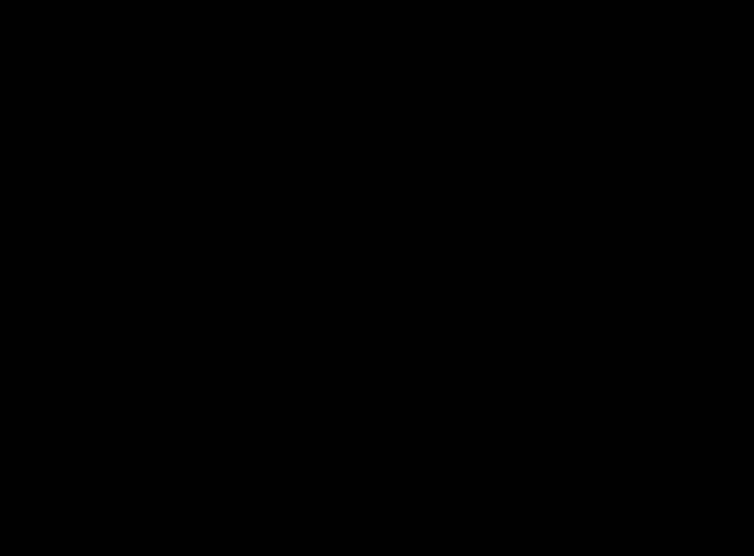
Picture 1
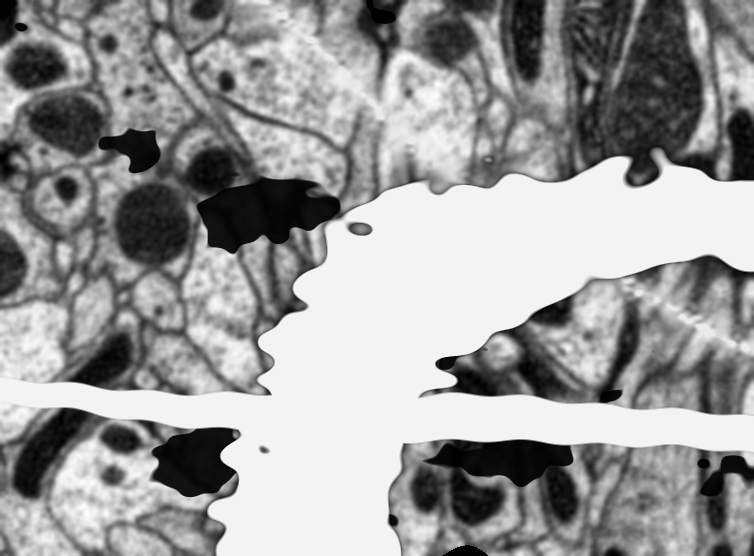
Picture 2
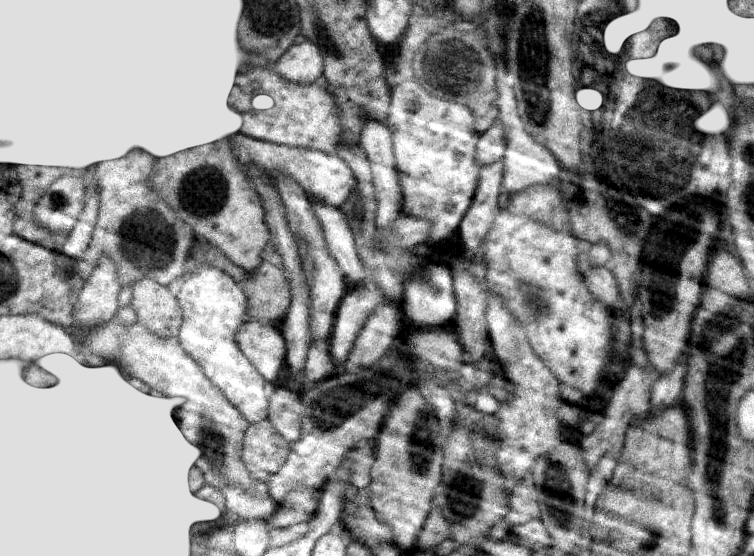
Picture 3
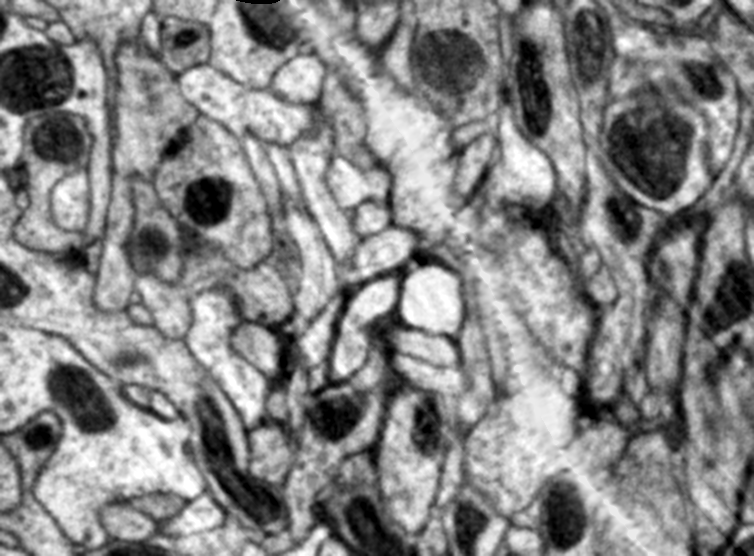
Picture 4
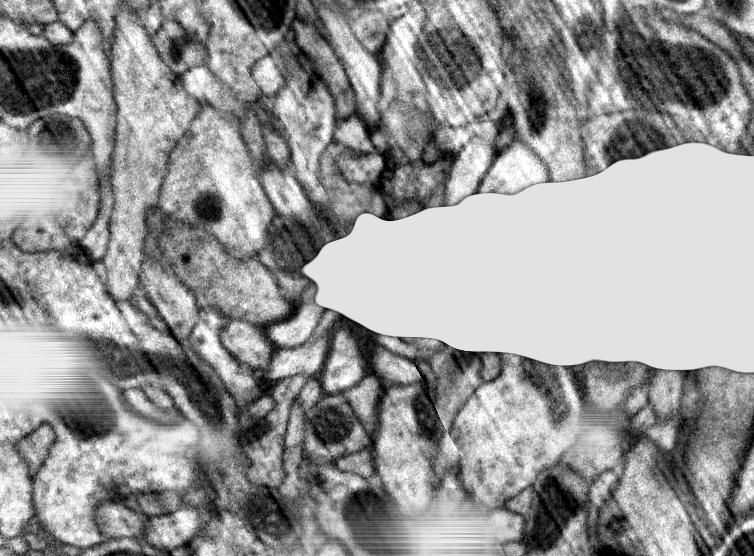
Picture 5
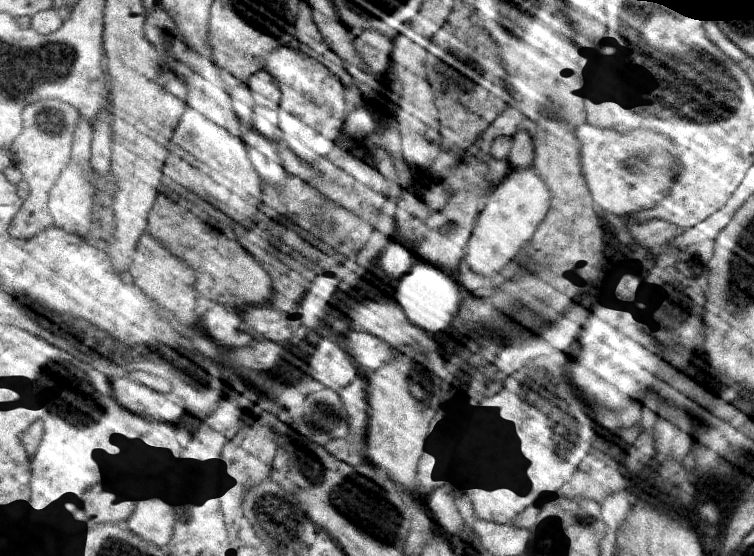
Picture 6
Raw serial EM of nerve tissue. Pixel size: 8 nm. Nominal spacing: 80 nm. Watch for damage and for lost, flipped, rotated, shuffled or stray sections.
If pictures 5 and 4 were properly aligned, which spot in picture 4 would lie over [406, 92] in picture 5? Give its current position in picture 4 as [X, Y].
[406, 97]

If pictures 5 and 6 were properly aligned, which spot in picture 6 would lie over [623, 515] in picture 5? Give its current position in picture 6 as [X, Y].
[629, 526]

